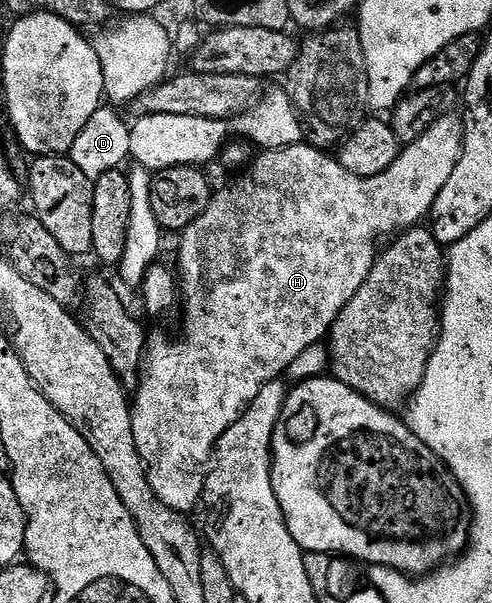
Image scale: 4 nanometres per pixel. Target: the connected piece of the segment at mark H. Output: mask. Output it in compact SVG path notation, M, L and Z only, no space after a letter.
M458 113L443 114L432 126L427 129L417 140L406 143L400 149L397 160L385 168L377 176L362 178L353 176L353 172L345 172L341 168L338 157L321 151L316 146L300 144L298 146L286 146L276 150L263 150L254 155L253 161L246 167L244 178L228 184L224 190L216 189L211 195L209 208L193 220L186 230L182 231L179 242L179 270L177 266L177 282L181 287L181 310L183 306L183 338L174 342L163 334L152 333L147 340L147 357L141 371L139 389L134 391L133 405L131 408L131 423L133 424L133 440L137 444L137 452L143 461L143 467L147 473L149 484L153 492L157 492L157 500L169 508L180 512L188 512L194 506L198 507L203 500L203 489L207 483L207 471L215 456L215 445L221 440L221 436L230 431L236 422L244 417L245 411L251 402L259 395L265 384L282 379L286 375L289 364L305 352L305 348L320 345L330 335L331 326L337 320L337 316L357 296L357 288L365 284L369 272L373 268L377 257L375 241L378 238L390 239L400 232L418 227L419 222L430 215L433 204L453 176L453 168L457 168L457 160L461 160L463 151L463 119Z

